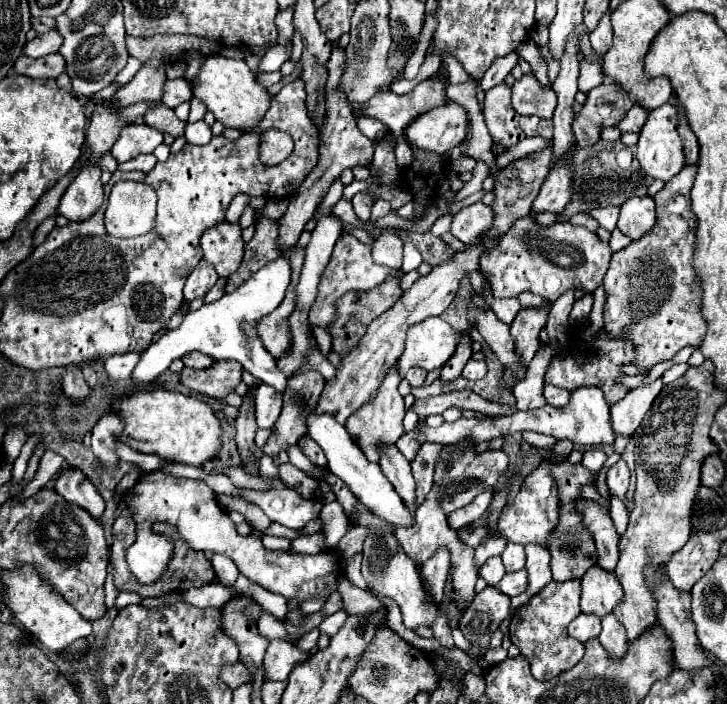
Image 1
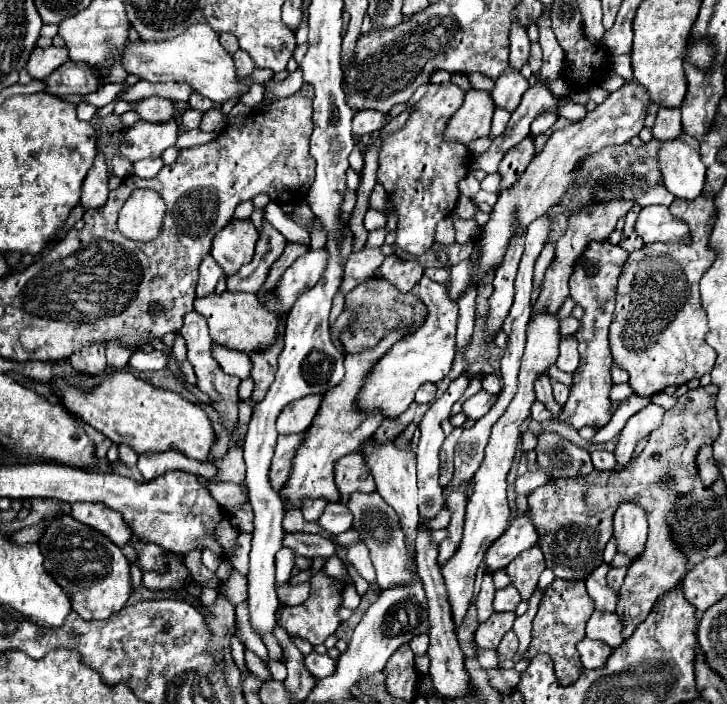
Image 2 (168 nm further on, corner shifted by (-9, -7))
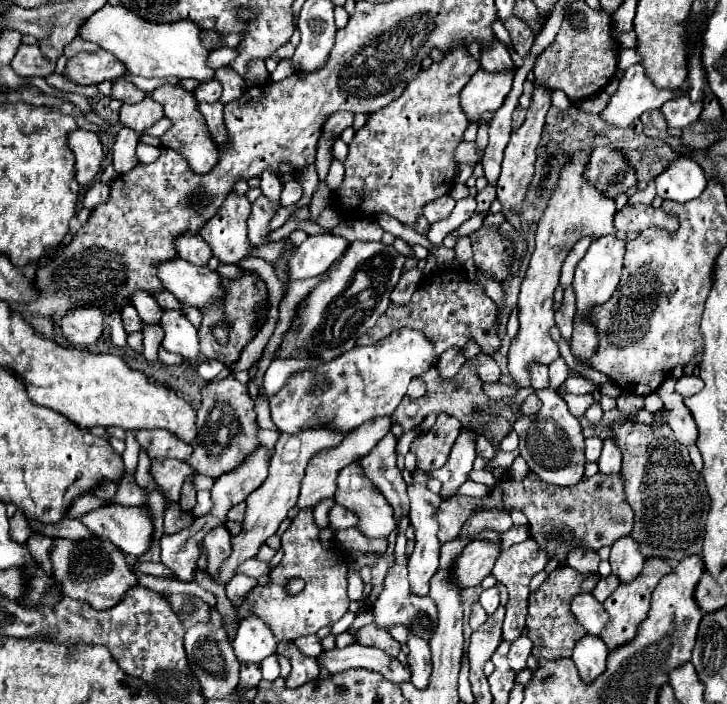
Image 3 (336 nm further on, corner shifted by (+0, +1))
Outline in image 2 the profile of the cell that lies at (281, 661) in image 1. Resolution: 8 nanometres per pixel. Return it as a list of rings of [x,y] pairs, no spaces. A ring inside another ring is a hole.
[[[312,651],[312,653],[304,655],[304,667],[308,669],[308,673],[314,679],[324,679],[336,669],[336,661],[330,659],[328,655],[320,655],[320,653]]]

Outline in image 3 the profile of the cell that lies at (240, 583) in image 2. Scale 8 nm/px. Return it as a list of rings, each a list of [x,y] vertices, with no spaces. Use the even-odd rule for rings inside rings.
[[[249,559],[247,563],[241,563],[239,565],[239,571],[237,573],[243,573],[243,575],[249,575],[249,577],[261,577],[269,571],[269,565],[259,561],[259,559]]]

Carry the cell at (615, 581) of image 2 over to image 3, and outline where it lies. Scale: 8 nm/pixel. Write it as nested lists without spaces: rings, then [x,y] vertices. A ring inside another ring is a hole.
[[[615,575],[601,577],[601,581],[599,581],[597,587],[593,589],[593,597],[595,597],[599,603],[603,603],[617,587],[619,587],[619,579],[615,579]]]

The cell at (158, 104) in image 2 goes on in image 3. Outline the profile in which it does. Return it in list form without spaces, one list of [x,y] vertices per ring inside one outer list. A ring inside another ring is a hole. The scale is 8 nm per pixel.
[[[125,77],[115,79],[113,83],[113,99],[119,99],[123,103],[139,103],[139,99],[143,99],[143,91],[137,89],[131,81],[127,81]]]

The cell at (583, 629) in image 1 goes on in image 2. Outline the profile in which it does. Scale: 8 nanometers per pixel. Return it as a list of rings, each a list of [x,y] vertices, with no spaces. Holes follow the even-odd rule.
[[[584,637],[578,643],[578,651],[580,651],[580,661],[582,661],[584,669],[598,669],[598,667],[602,667],[606,663],[612,649],[606,643],[592,641],[592,639]]]

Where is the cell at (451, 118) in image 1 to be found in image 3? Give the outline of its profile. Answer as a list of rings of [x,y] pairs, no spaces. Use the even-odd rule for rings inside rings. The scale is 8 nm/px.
[[[515,69],[499,73],[477,71],[461,91],[461,107],[469,121],[479,119],[483,111],[497,111],[513,87]]]

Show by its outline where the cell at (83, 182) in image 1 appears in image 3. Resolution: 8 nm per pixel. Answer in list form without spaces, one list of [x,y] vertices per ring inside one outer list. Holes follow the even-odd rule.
[[[77,127],[67,137],[69,149],[75,153],[75,167],[77,167],[77,181],[81,187],[91,187],[93,177],[99,173],[103,161],[103,145],[93,131]]]

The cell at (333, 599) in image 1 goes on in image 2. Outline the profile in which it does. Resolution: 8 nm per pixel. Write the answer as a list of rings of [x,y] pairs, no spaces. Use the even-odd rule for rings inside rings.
[[[346,585],[342,591],[342,605],[348,609],[356,609],[360,605],[360,595],[354,589],[354,585]]]

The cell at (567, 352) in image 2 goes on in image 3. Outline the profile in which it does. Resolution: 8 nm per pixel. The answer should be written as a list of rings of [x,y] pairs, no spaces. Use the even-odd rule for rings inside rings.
[[[563,357],[555,359],[551,365],[549,365],[549,389],[551,391],[557,391],[561,383],[565,383],[565,379],[569,377],[569,367],[567,363],[563,361]]]

